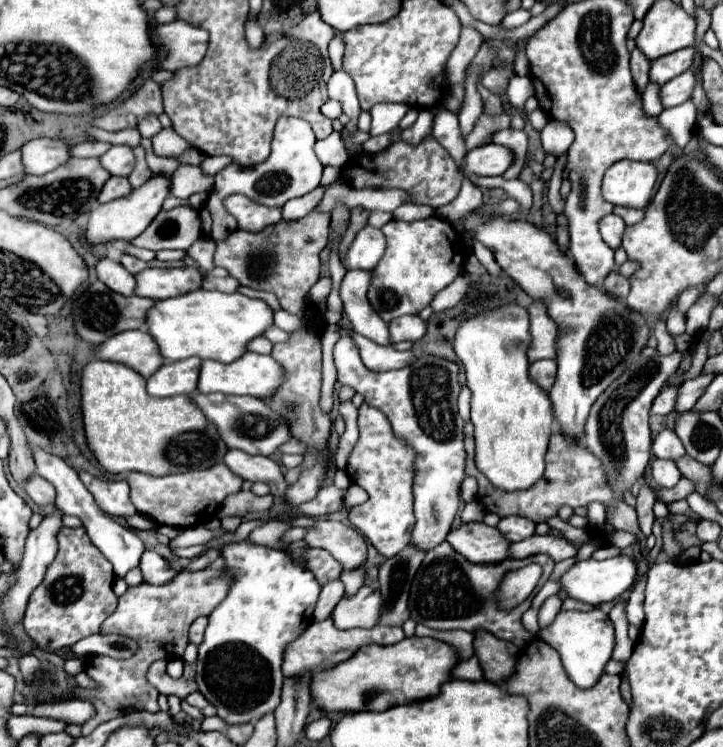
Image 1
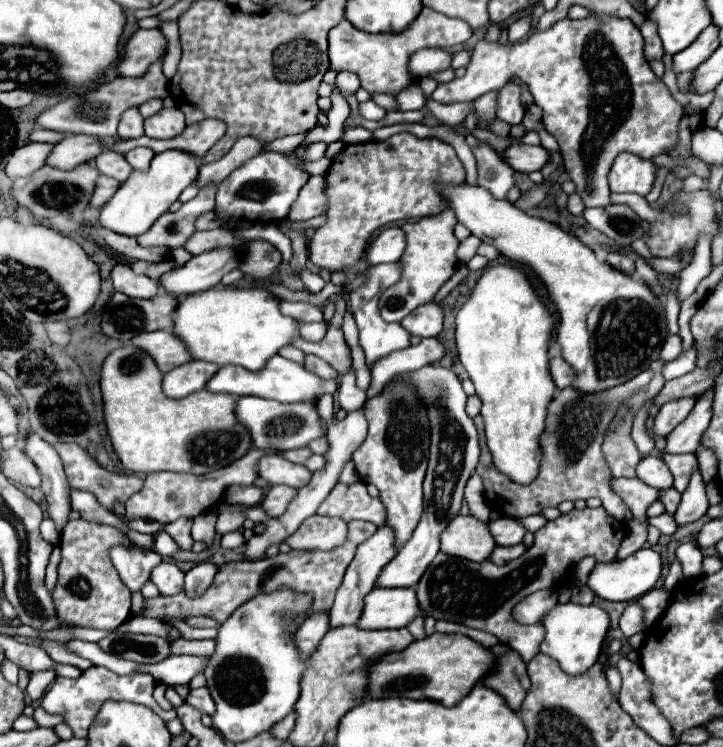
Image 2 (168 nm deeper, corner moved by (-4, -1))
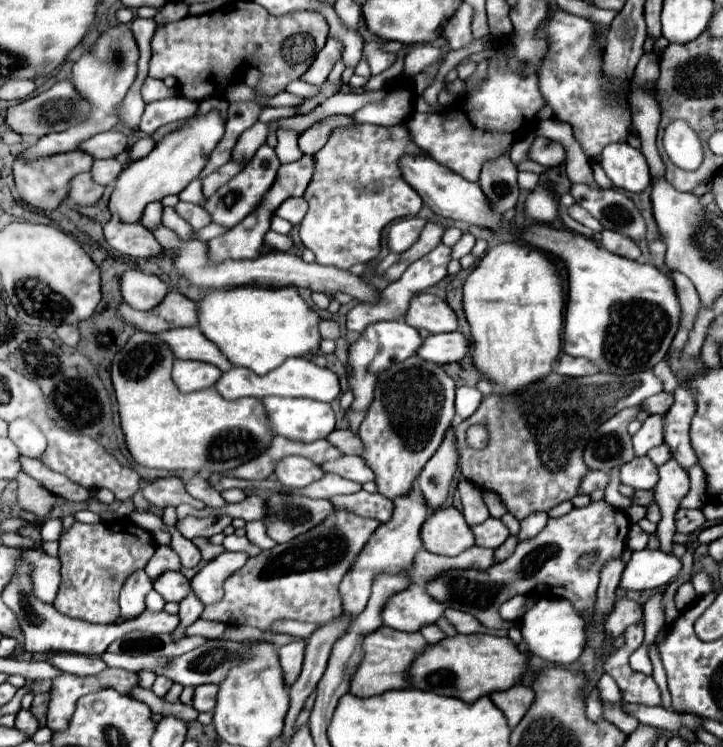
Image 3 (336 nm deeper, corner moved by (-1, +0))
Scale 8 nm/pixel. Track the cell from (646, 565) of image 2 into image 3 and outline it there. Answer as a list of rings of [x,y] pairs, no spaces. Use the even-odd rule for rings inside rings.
[[[660,549],[634,551],[630,563],[624,569],[620,587],[634,591],[666,587],[678,577],[680,569],[682,569],[682,561],[672,553],[664,553]]]

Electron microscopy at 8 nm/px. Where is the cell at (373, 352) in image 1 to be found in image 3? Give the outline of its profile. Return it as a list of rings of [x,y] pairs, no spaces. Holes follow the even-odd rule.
[[[454,331],[454,333],[428,335],[422,347],[418,349],[418,355],[430,363],[446,365],[462,361],[468,349],[470,349],[468,337],[464,337],[460,331]]]

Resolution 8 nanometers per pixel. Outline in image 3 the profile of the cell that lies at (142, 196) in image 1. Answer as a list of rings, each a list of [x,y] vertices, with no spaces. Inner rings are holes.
[[[216,109],[204,115],[194,115],[186,119],[180,129],[160,139],[144,159],[128,163],[126,169],[116,179],[116,187],[110,197],[112,215],[122,219],[124,223],[138,223],[138,219],[144,213],[144,207],[150,201],[160,201],[166,195],[178,195],[204,169],[208,155],[224,137],[224,123],[226,123],[224,117]]]

